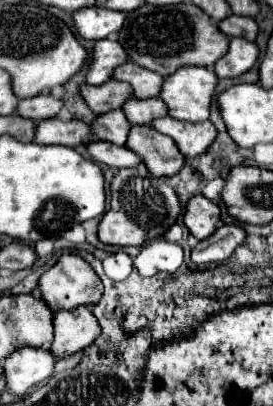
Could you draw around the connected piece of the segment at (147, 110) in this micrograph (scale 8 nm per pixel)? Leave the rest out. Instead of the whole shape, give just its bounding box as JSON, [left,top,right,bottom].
[121,96,165,124]

